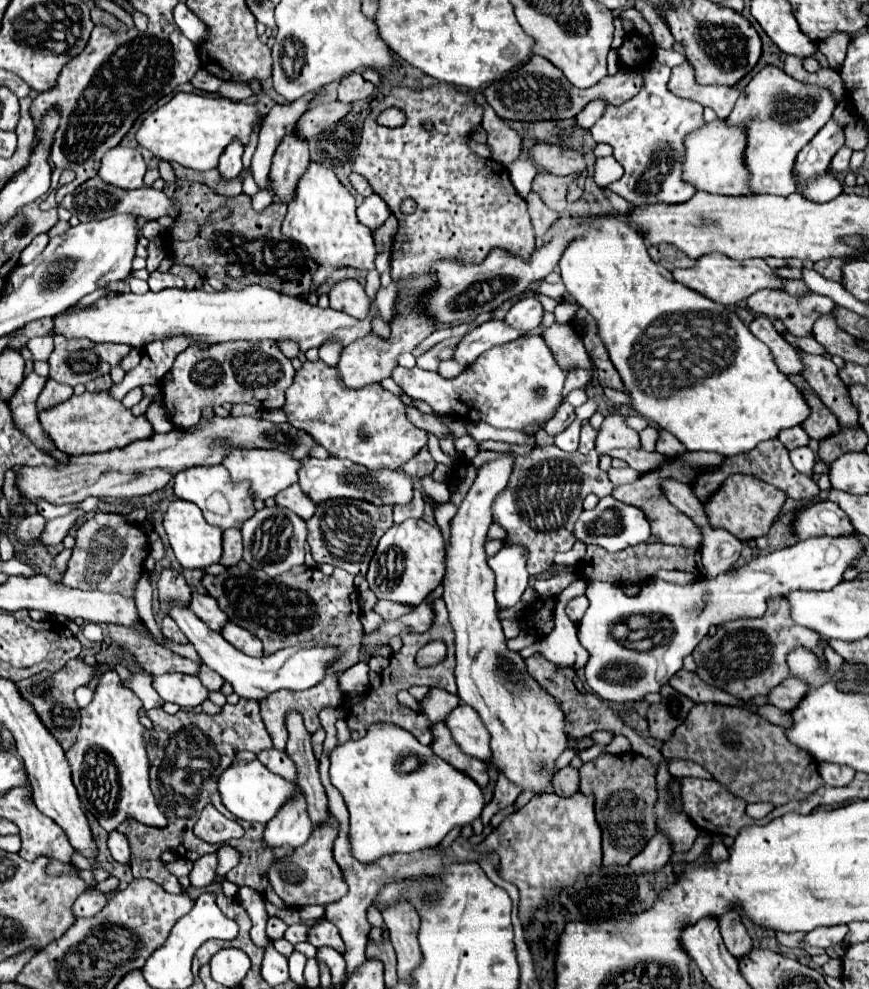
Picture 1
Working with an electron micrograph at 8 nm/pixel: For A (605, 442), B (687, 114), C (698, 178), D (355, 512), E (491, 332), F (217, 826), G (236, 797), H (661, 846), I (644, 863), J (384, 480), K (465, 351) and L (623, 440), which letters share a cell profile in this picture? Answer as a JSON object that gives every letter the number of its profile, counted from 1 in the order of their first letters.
{"A":1,"B":2,"C":3,"D":4,"E":5,"F":6,"G":7,"H":8,"I":8,"J":9,"K":5,"L":1}

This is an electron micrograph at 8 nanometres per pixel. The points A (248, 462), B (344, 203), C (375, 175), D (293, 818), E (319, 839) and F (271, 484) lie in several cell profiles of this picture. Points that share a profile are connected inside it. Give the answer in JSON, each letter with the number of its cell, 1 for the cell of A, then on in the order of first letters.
{"A":1,"B":2,"C":3,"D":4,"E":5,"F":1}

